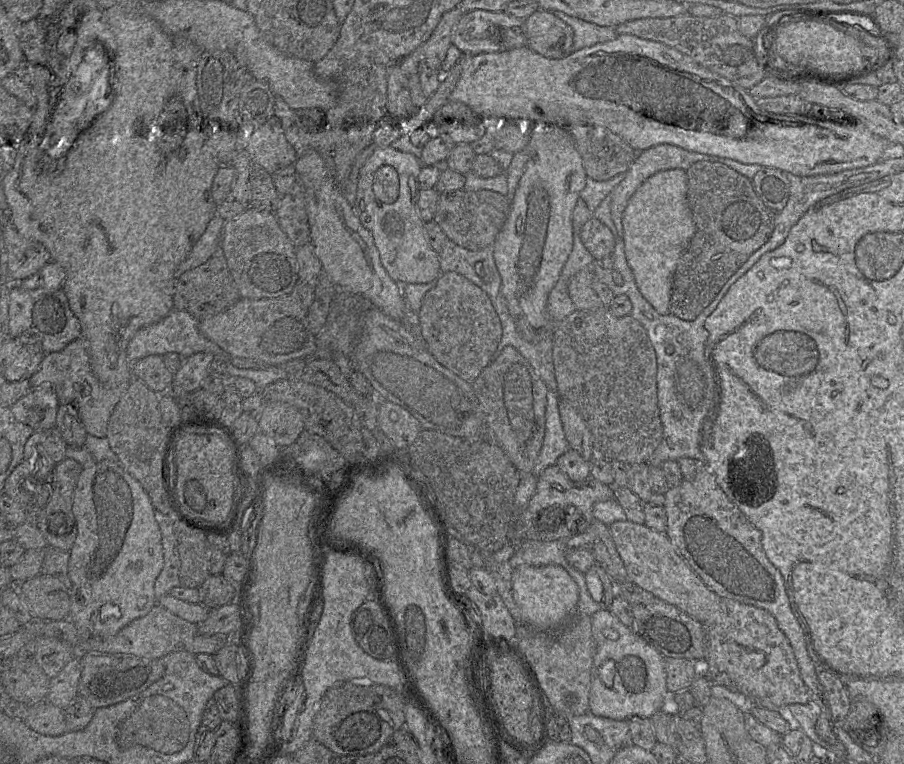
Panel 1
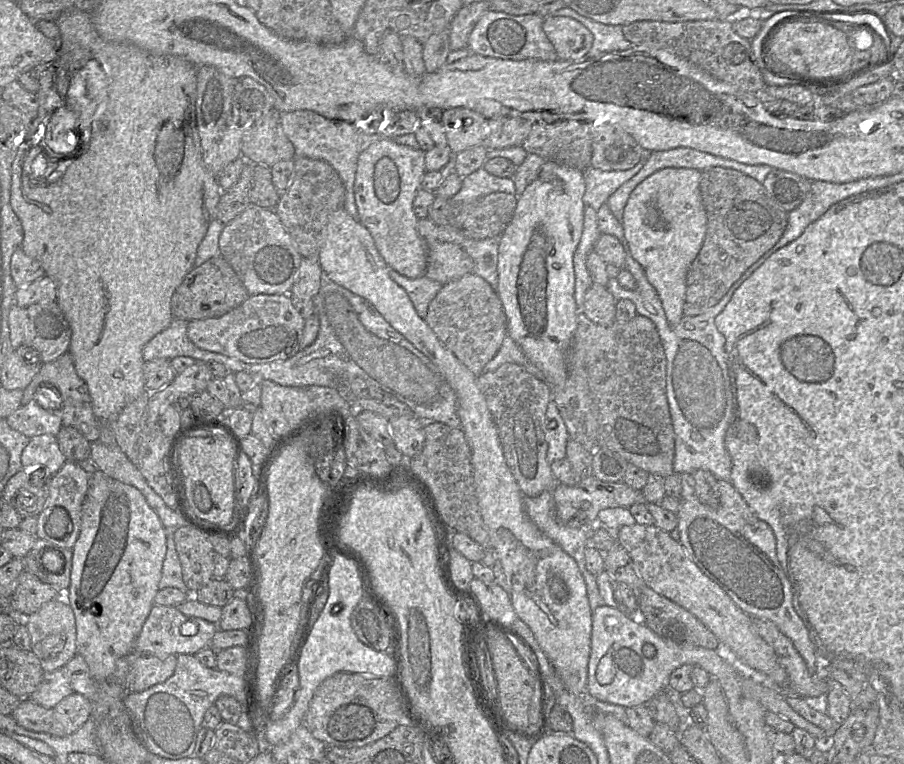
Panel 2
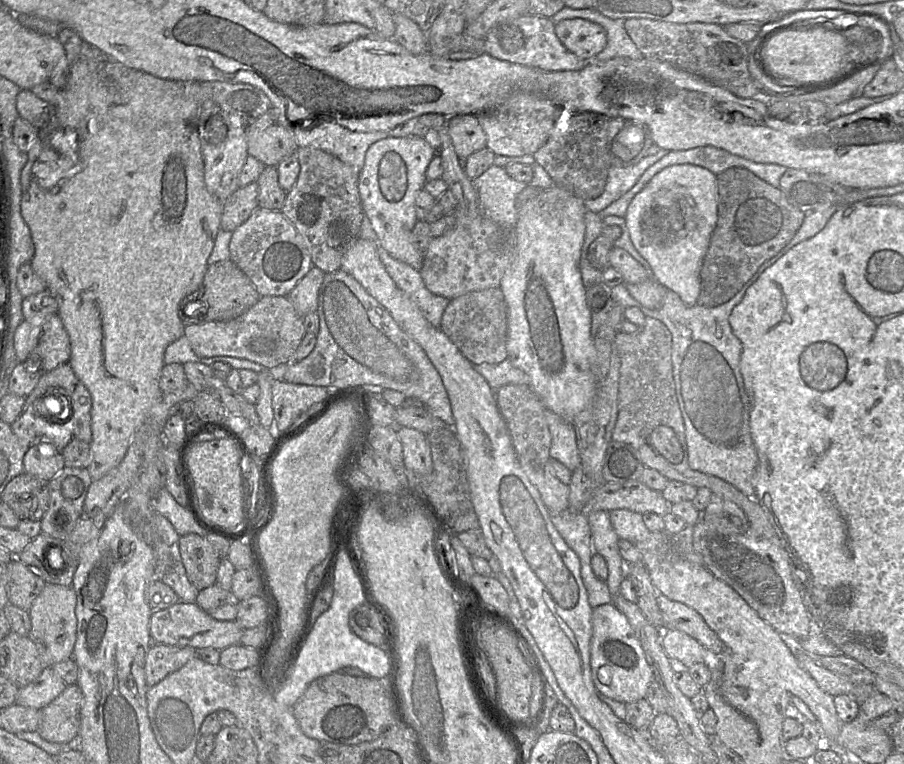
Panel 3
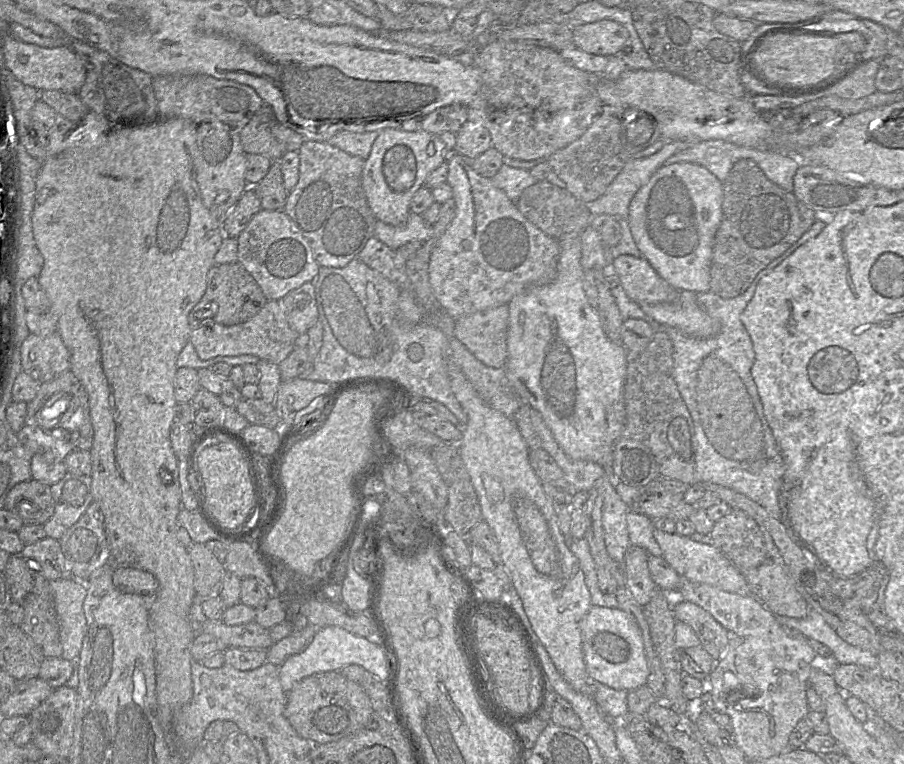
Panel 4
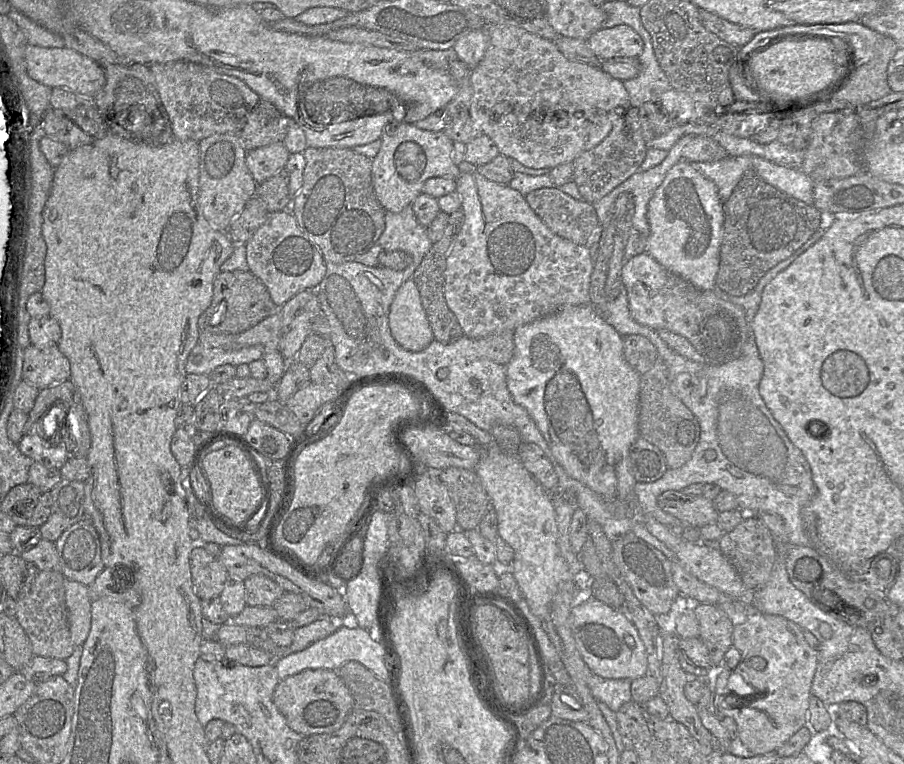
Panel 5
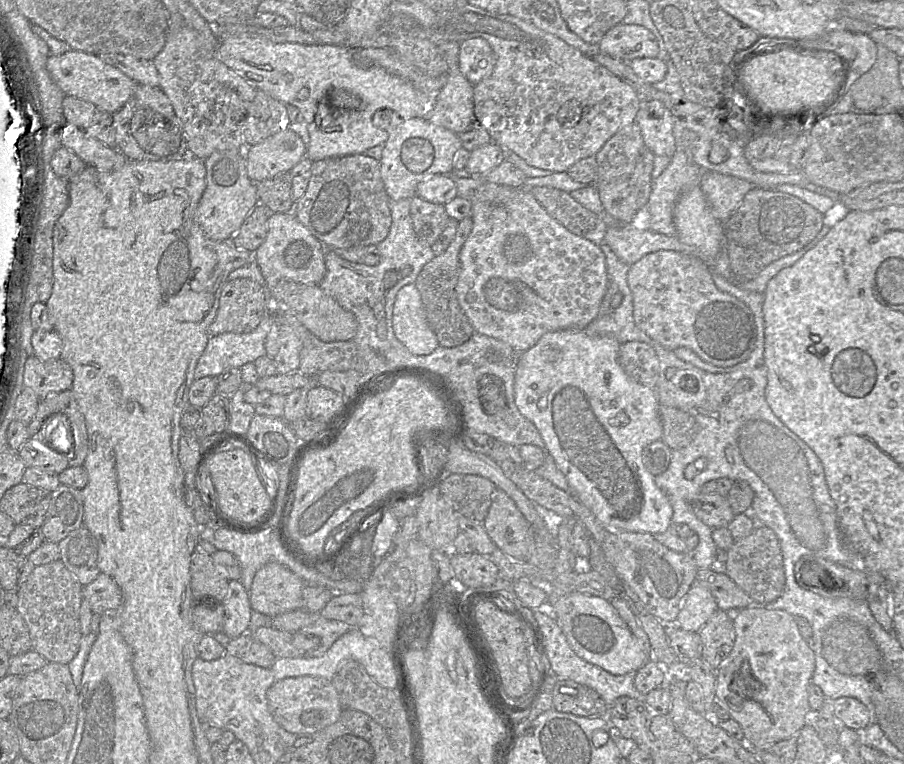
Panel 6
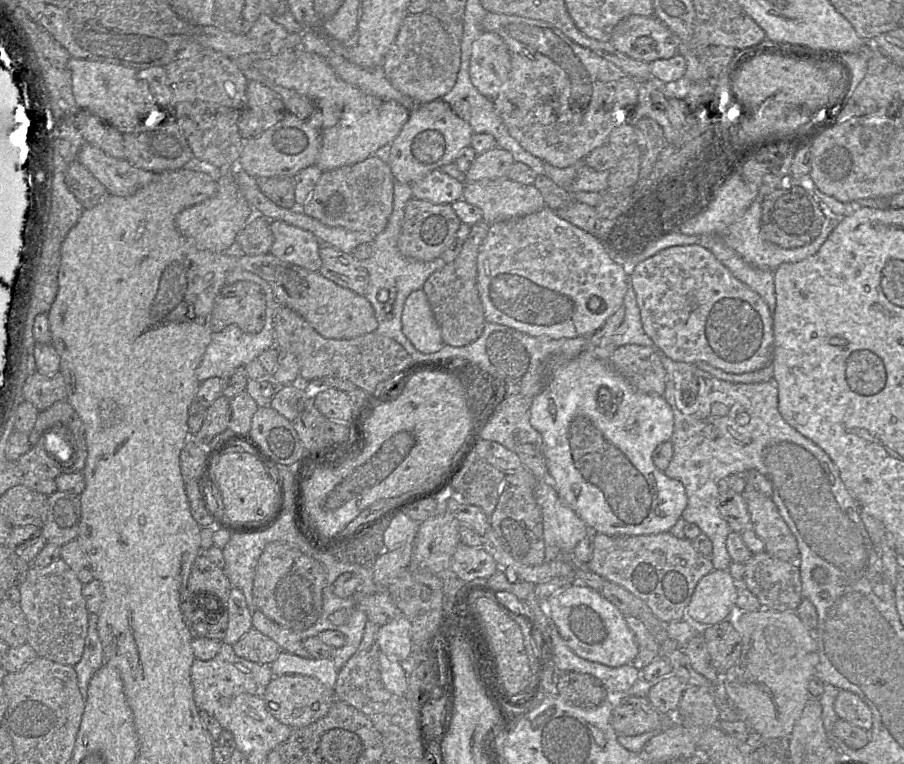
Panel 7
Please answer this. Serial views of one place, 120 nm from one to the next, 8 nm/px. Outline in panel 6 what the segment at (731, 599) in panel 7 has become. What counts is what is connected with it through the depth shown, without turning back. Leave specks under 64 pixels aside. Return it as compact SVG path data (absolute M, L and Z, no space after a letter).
M695 582L681 604L678 627L698 633L717 610L717 603L709 589Z

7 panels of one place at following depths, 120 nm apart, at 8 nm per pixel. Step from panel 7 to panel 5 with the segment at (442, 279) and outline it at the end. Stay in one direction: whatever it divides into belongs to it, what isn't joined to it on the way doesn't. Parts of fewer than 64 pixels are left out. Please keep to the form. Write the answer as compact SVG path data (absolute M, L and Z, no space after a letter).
M461 209L449 214L447 225L440 240L432 244L430 250L416 268L411 279L415 282L418 288L421 302L431 326L434 339L443 344L454 343L464 335L456 316L449 309L444 296L444 274L446 269L447 255L456 236L461 230L463 222L464 213Z

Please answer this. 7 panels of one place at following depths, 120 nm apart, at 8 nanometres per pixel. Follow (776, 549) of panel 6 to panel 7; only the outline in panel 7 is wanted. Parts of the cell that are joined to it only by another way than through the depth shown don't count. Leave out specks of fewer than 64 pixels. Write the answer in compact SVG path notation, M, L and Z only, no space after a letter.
M766 551L753 554L744 566L744 585L753 593L763 608L776 611L796 611L803 600L800 571L788 561L780 560Z

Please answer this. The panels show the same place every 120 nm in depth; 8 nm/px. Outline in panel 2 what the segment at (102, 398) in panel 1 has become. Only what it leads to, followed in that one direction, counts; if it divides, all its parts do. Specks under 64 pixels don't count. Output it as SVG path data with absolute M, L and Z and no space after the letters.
M69 352L53 362L42 364L38 375L24 390L22 405L33 401L36 389L42 382L49 382L57 387L62 395L62 425L77 429L90 443L99 441L101 431L100 424L94 416L92 401L86 383L78 376L74 361Z

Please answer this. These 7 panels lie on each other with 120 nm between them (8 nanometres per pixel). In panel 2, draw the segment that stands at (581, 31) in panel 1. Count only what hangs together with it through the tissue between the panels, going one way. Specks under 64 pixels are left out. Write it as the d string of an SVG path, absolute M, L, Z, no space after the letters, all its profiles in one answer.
M569 7L561 8L550 15L565 16L577 20L593 34L593 44L587 54L593 58L605 52L626 50L632 46L623 35L621 25L606 25L580 15Z

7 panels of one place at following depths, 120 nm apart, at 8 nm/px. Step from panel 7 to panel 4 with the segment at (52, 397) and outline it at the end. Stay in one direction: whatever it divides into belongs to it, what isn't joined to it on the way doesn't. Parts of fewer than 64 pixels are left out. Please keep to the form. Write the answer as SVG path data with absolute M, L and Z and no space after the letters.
M58 332L30 334L21 346L22 370L40 383L47 383L70 368L70 353Z

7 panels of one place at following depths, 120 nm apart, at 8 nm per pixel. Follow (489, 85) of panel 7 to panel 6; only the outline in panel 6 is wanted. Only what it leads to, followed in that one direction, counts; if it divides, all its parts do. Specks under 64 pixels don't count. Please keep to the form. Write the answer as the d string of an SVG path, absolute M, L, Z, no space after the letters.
M482 37L469 38L460 43L459 69L473 85L491 74L496 64L496 55Z

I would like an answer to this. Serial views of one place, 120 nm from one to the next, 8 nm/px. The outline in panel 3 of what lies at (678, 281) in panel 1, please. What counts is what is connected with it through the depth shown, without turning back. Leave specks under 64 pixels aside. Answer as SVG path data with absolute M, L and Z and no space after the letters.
M729 168L718 174L716 178L717 221L702 263L700 294L696 303L703 307L717 307L730 301L762 264L773 258L791 241L805 219L805 213L791 205L779 188L771 186L745 168Z

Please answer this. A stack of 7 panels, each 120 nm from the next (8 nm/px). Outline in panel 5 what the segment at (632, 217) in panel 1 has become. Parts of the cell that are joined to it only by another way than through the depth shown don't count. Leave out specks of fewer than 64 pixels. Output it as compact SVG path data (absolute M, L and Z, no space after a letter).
M679 161L666 174L649 201L647 210L649 233L645 252L671 273L701 290L713 290L720 263L723 235L723 202L715 183L696 171L687 161Z

